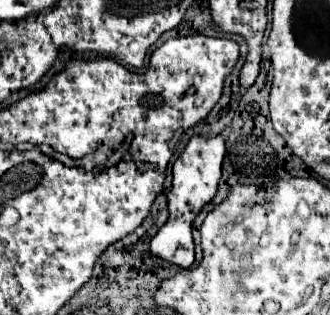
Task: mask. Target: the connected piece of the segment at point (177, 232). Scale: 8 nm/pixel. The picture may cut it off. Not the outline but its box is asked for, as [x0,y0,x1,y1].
[150,137,226,269]

